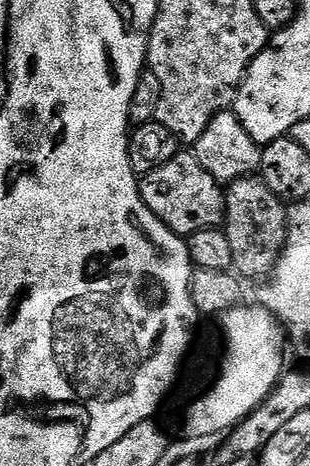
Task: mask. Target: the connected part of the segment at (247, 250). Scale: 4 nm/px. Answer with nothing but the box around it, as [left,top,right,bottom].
[221,177,288,280]

